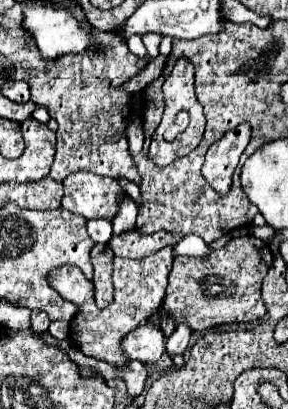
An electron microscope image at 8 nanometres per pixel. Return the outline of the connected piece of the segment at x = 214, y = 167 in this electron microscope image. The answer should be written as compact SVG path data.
M242 123L208 149L203 165L203 177L209 179L209 183L219 195L229 193L239 155L244 152L250 139L251 128L248 123Z

